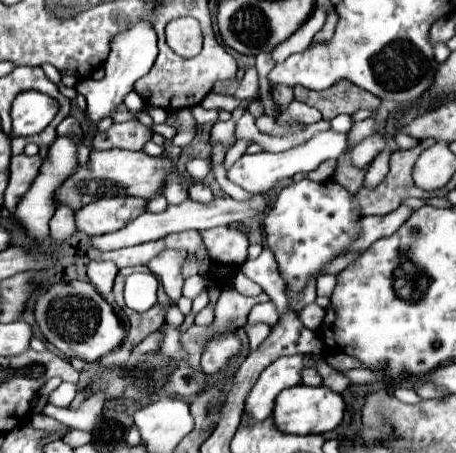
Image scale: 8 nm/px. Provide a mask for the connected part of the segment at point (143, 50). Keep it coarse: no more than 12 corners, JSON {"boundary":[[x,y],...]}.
{"boundary":[[138,21],[110,41],[102,81],[78,81],[86,131],[150,71],[156,31]]}

